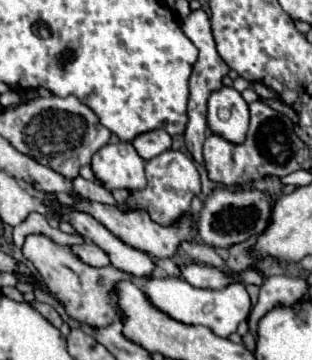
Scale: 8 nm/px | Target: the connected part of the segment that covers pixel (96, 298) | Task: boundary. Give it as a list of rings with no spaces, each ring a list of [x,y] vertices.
[[[32,234],[26,238],[24,248],[22,248],[24,256],[36,266],[44,286],[48,288],[48,292],[52,292],[52,296],[64,306],[66,314],[80,322],[86,324],[90,328],[104,328],[110,326],[118,316],[116,316],[116,294],[114,294],[114,286],[120,278],[124,278],[126,274],[106,266],[106,268],[92,268],[84,262],[80,262],[80,258],[76,258],[70,252],[70,246],[58,246],[54,244],[50,238],[42,236],[42,234]]]

